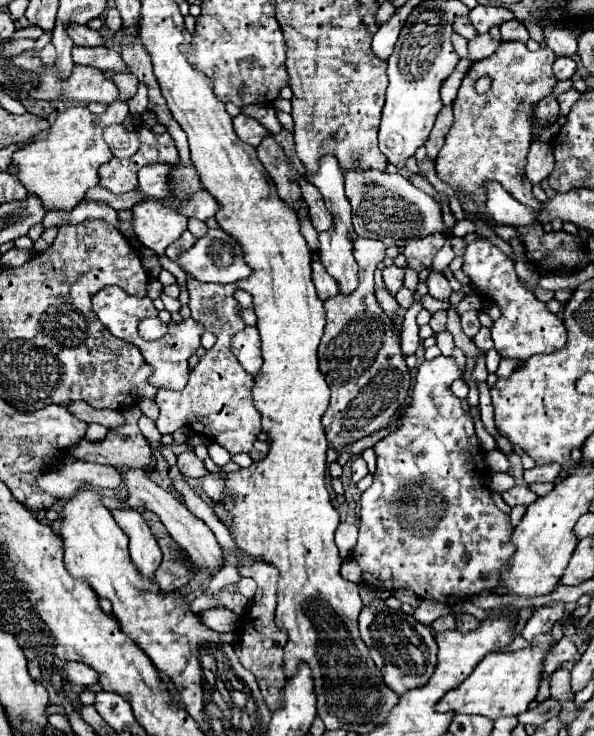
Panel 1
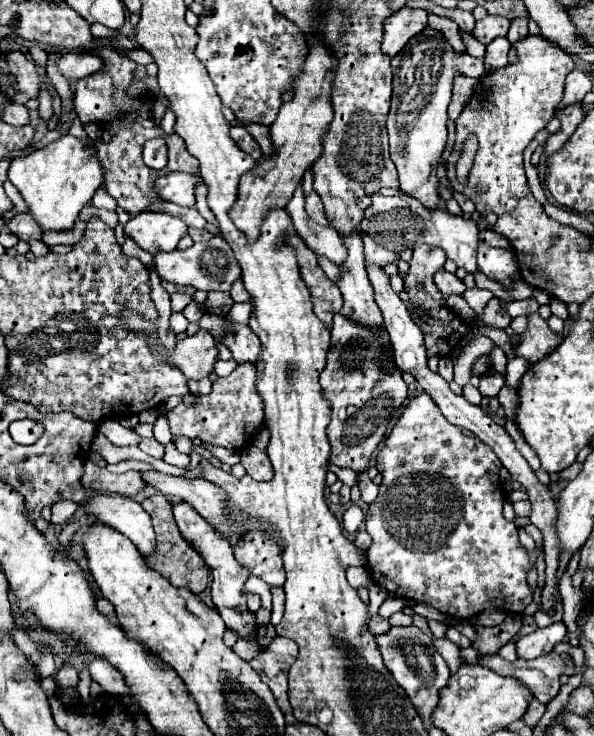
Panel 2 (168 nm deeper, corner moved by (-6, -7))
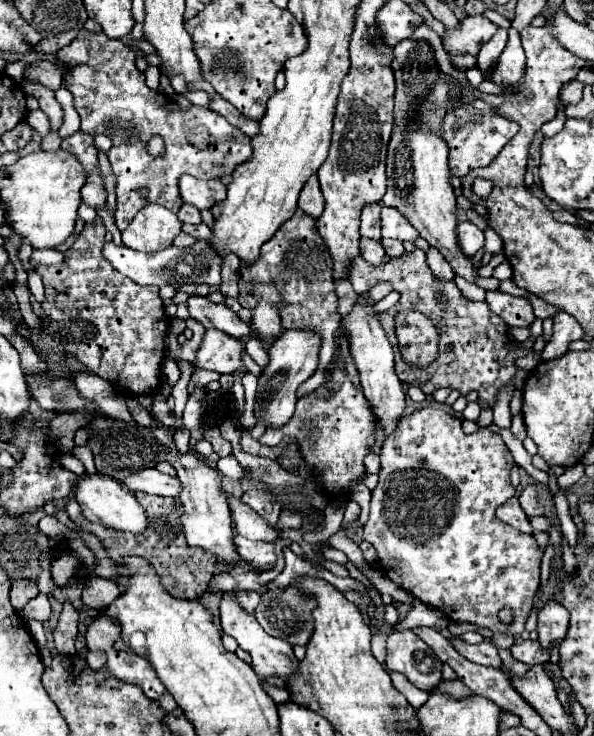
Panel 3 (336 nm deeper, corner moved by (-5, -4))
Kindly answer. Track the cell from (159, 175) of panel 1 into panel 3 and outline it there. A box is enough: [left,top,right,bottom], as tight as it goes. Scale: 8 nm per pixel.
[178,174,226,210]

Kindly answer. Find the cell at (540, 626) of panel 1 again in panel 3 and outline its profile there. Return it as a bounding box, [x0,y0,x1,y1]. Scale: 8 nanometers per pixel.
[510,640,550,666]

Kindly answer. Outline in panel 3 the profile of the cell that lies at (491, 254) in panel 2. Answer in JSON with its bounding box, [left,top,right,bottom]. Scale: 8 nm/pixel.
[484,228,502,256]

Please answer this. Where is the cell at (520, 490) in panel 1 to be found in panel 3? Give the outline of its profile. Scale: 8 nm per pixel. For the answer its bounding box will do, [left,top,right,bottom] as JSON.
[520,484,542,516]

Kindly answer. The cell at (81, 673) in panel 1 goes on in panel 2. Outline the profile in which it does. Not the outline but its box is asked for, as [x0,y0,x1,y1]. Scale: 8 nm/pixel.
[89,659,131,695]

